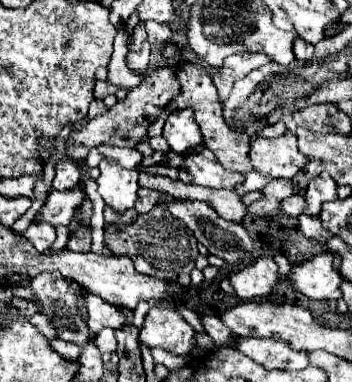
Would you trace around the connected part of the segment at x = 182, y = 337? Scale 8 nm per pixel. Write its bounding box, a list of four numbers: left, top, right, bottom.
[139,307,195,355]

